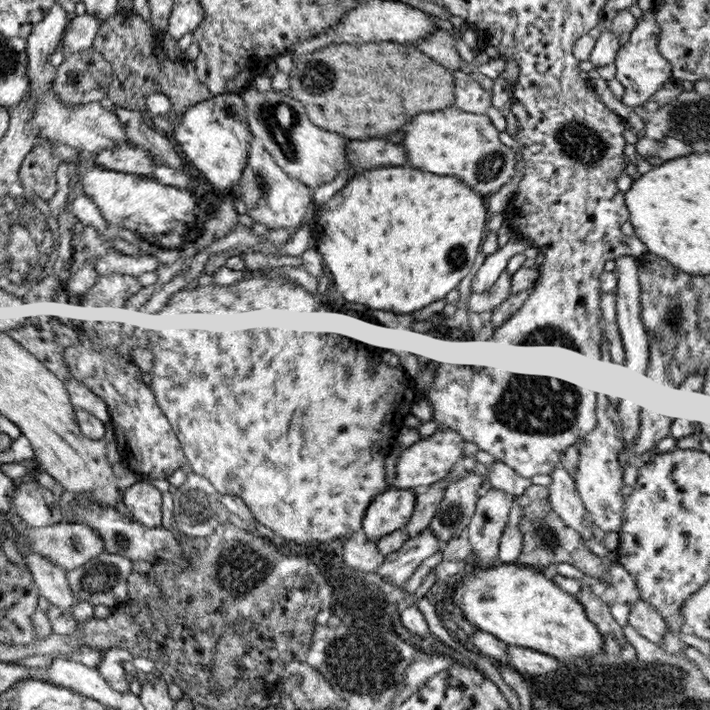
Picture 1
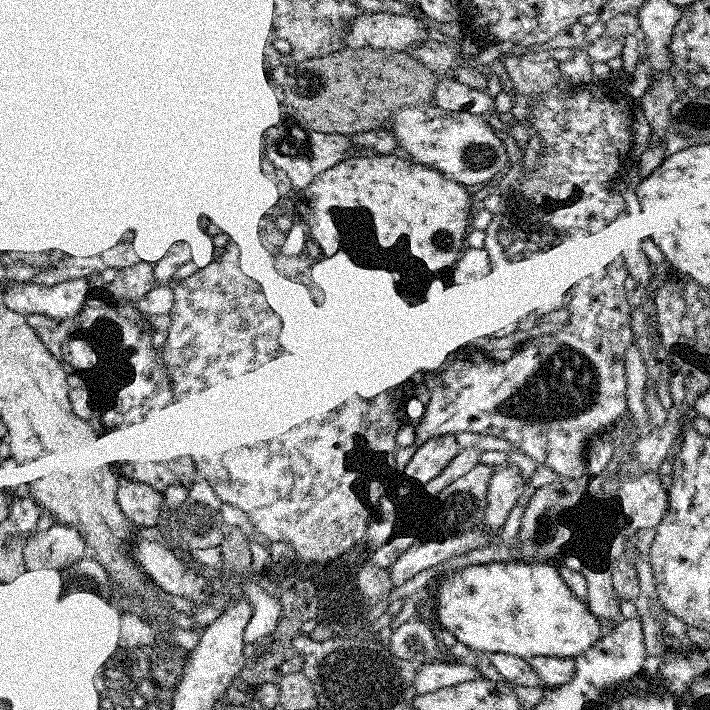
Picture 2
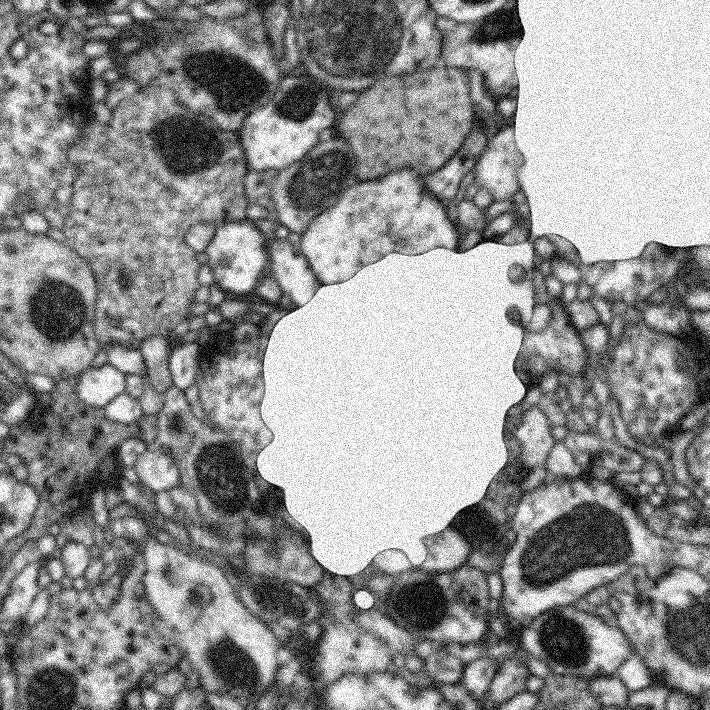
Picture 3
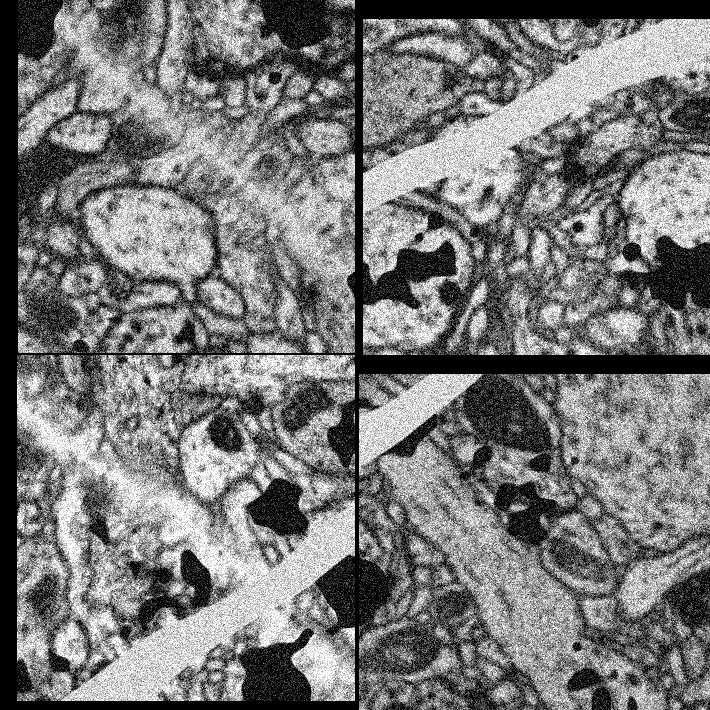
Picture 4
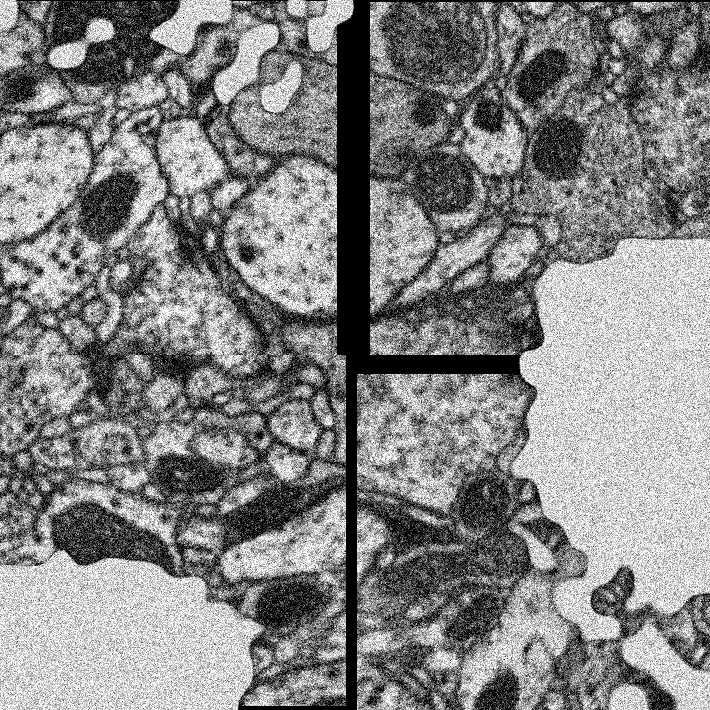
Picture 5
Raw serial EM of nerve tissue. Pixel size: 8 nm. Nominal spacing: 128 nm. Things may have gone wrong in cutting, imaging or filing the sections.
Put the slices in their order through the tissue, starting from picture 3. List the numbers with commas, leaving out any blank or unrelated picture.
3, 5, 4, 2, 1

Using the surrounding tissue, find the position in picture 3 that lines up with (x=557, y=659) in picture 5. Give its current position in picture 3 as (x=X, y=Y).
(x=159, y=642)

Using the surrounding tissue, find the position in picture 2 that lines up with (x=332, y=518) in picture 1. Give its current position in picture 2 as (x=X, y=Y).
(x=341, y=528)

